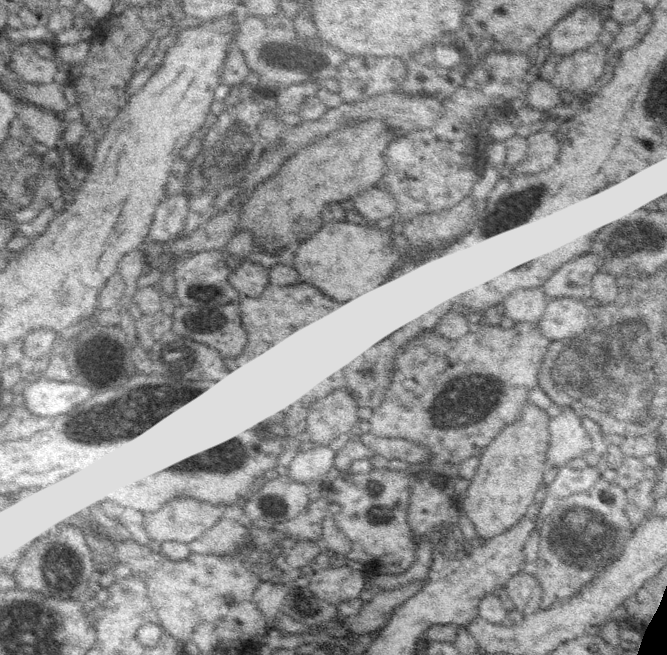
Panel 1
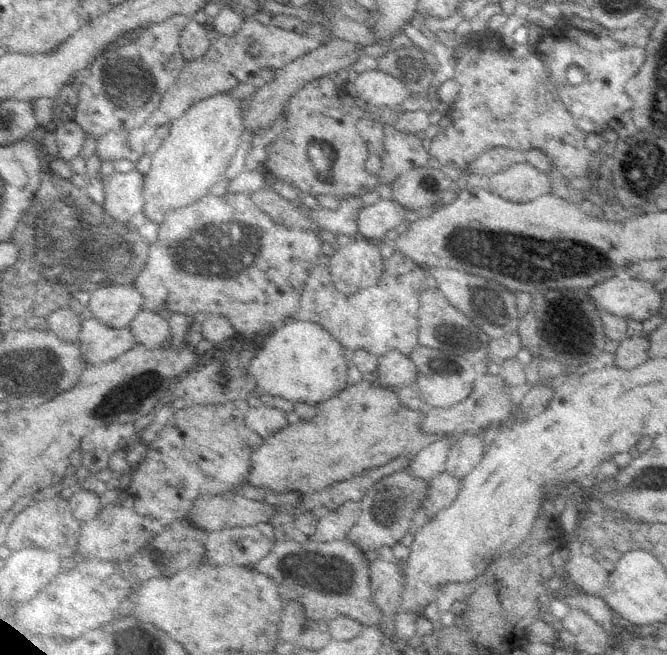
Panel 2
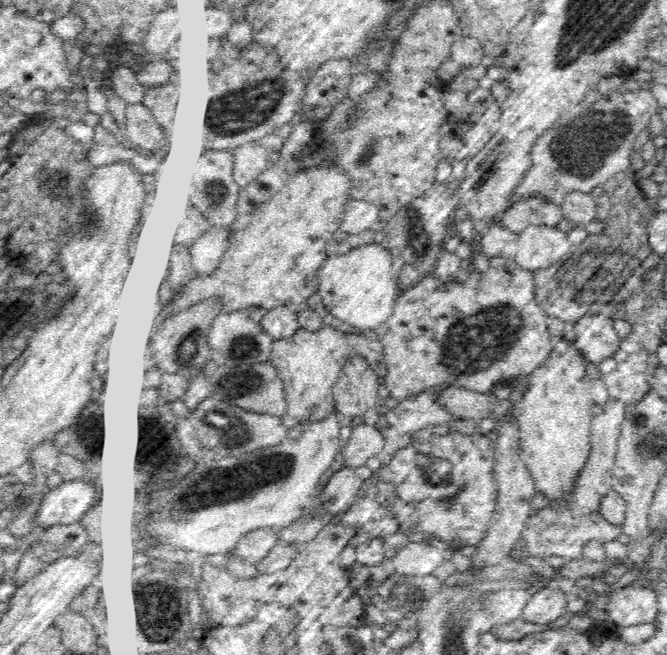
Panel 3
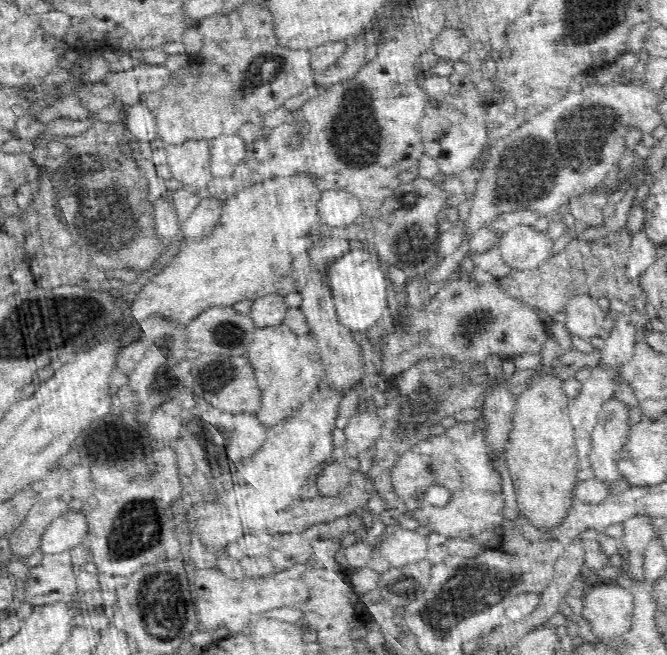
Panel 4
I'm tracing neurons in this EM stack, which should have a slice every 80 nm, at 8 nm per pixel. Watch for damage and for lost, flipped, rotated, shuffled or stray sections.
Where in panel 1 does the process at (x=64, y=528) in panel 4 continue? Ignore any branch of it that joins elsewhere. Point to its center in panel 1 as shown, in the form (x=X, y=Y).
(x=44, y=398)

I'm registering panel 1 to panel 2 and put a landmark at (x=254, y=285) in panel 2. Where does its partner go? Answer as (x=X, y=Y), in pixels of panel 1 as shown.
(x=429, y=374)

